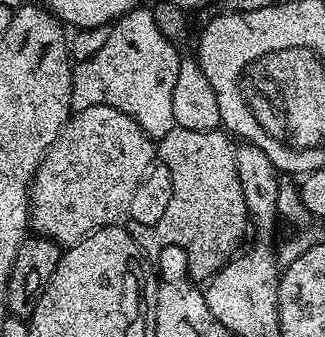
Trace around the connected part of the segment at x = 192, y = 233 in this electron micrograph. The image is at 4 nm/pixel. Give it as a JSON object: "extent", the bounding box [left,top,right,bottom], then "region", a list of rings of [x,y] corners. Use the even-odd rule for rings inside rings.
{"extent":[157,127,249,280],"region":[[[174,127],[164,139],[158,140],[157,145],[177,145],[177,157],[181,157],[181,177],[191,169],[191,181],[181,181],[181,195],[185,199],[185,189],[191,189],[191,201],[193,211],[181,213],[181,237],[171,237],[177,241],[177,247],[185,249],[187,254],[187,274],[192,280],[210,280],[212,275],[220,271],[228,259],[236,254],[240,246],[239,238],[243,230],[248,230],[249,216],[245,205],[245,193],[241,193],[241,181],[235,164],[235,147],[232,140],[222,130],[198,131],[197,129],[185,129]]]}

